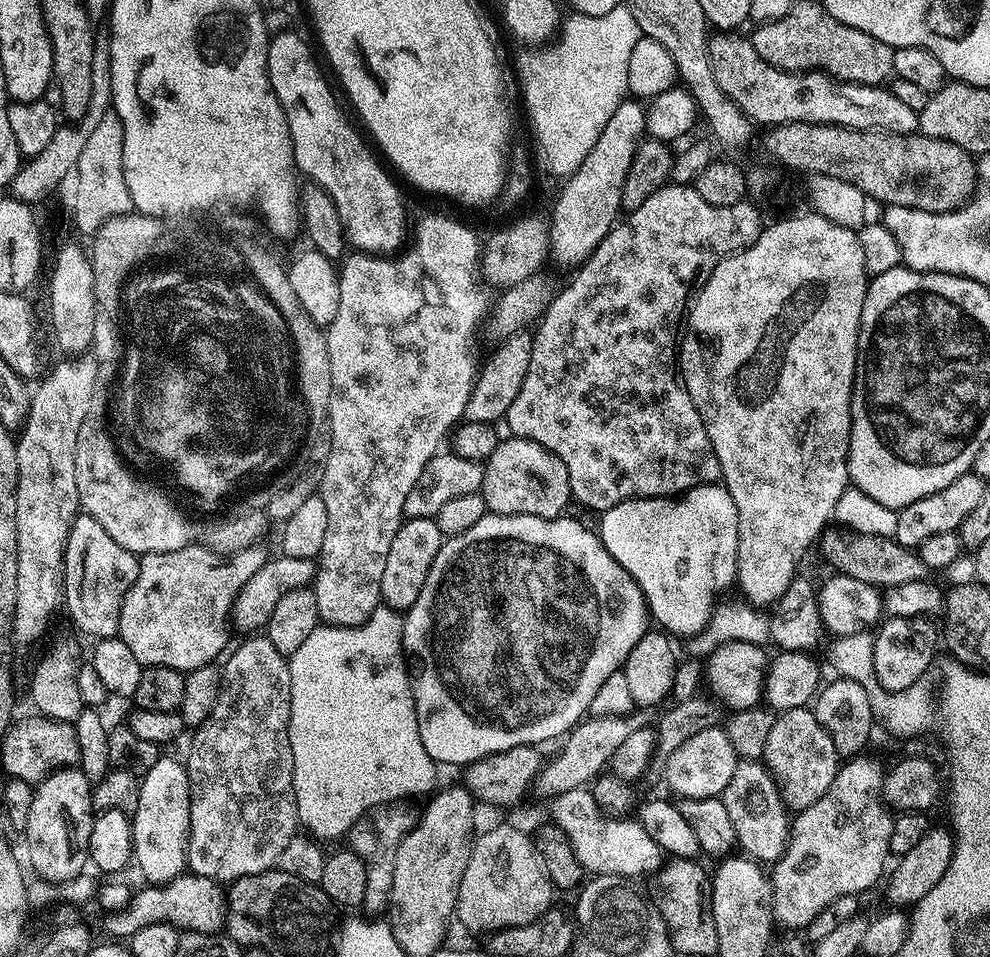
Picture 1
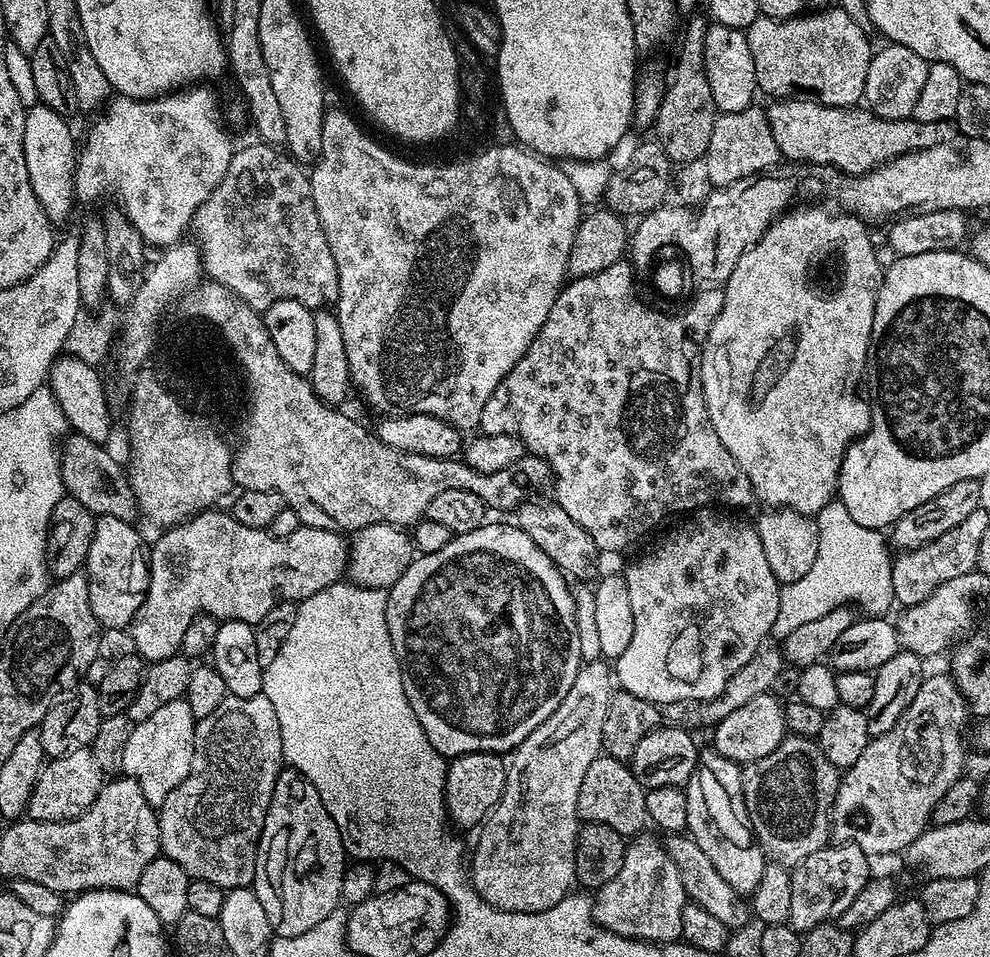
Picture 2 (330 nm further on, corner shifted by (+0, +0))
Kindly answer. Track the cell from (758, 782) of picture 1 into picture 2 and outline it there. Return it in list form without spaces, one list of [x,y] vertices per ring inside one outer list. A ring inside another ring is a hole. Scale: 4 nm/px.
[[[785,735],[784,741],[774,750],[770,750],[766,758],[758,758],[743,765],[740,777],[748,822],[752,825],[752,833],[756,835],[756,840],[764,849],[764,855],[769,861],[794,866],[802,862],[802,858],[810,858],[814,850],[823,848],[829,843],[830,817],[836,801],[836,792],[840,788],[841,773],[832,765],[830,758],[822,754],[816,740]]]

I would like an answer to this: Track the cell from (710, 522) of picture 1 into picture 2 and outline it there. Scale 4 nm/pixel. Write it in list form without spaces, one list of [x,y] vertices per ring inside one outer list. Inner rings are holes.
[[[700,510],[689,515],[685,524],[680,524],[657,548],[649,550],[645,556],[640,556],[628,569],[622,572],[626,586],[630,590],[630,606],[634,606],[634,638],[630,638],[630,646],[614,661],[614,680],[623,691],[634,694],[638,698],[646,698],[651,704],[680,704],[693,696],[693,701],[703,702],[718,698],[726,690],[726,680],[734,678],[750,658],[765,643],[764,639],[772,636],[774,618],[778,618],[778,598],[781,584],[776,581],[770,566],[766,562],[766,553],[762,551],[762,538],[758,538],[755,523],[739,520],[739,515],[723,516],[720,510]]]

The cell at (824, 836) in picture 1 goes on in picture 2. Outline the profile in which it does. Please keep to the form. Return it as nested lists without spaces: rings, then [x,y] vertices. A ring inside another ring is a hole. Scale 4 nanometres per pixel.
[[[925,675],[918,694],[914,694],[914,702],[906,706],[902,718],[898,718],[898,722],[894,722],[886,734],[871,737],[866,750],[862,750],[858,757],[858,762],[854,762],[854,766],[841,775],[840,788],[836,792],[830,817],[831,839],[856,844],[870,858],[888,856],[891,852],[903,853],[910,842],[914,842],[914,838],[921,836],[925,828],[929,827],[938,798],[942,798],[942,794],[954,786],[959,776],[965,775],[964,740],[966,744],[968,720],[970,724],[968,704],[951,675]]]

